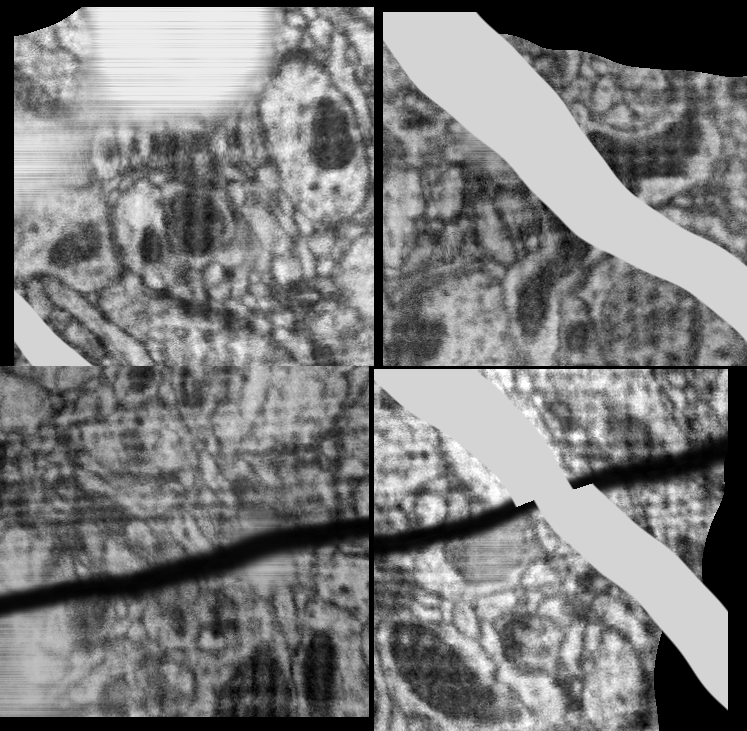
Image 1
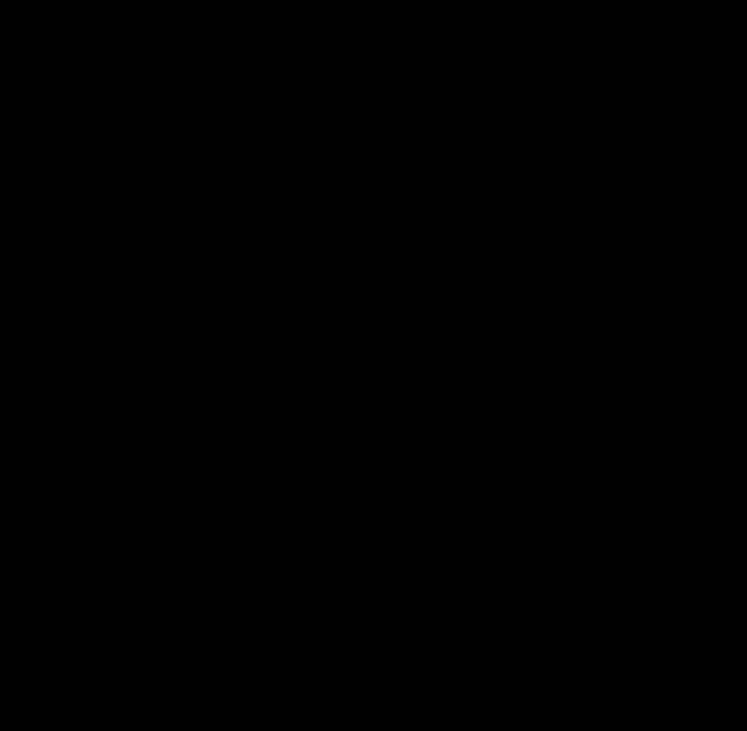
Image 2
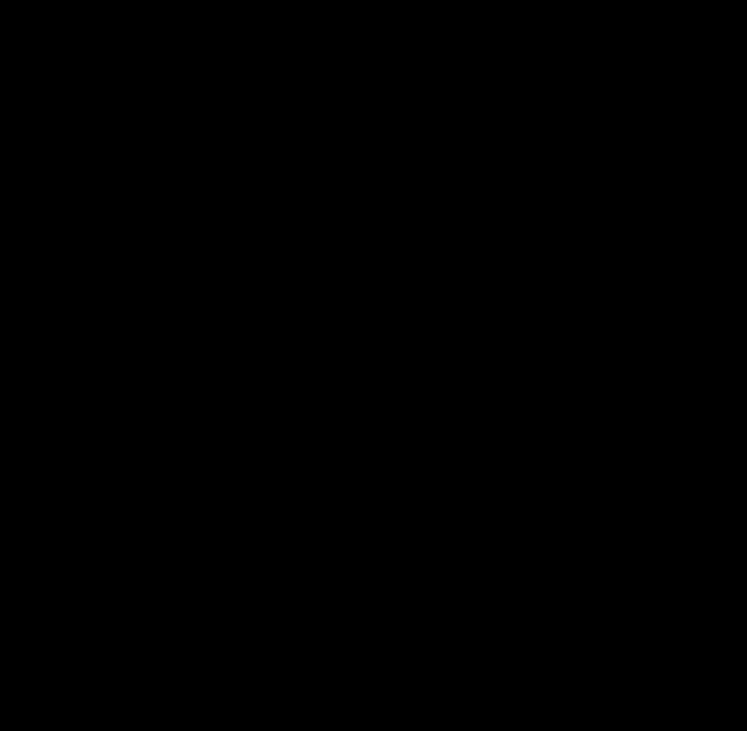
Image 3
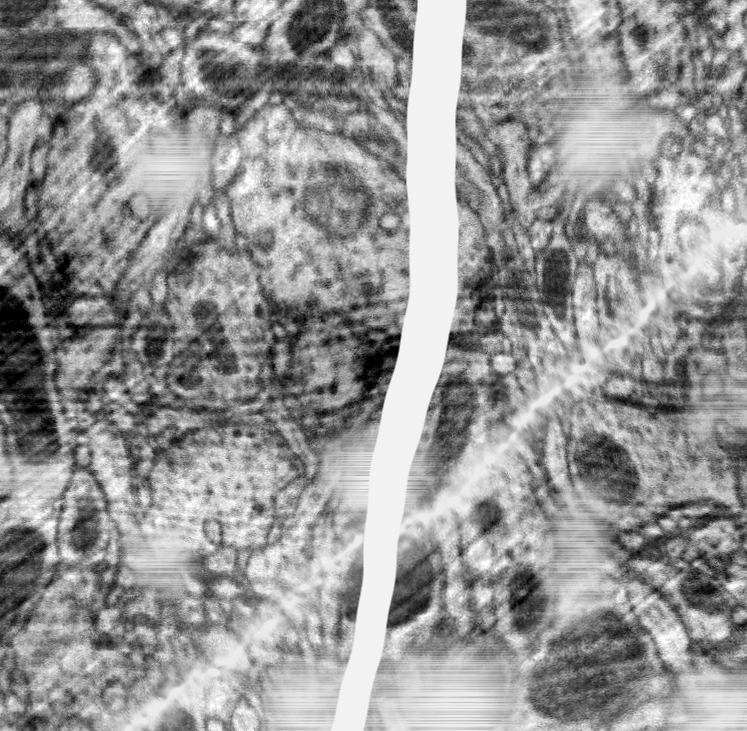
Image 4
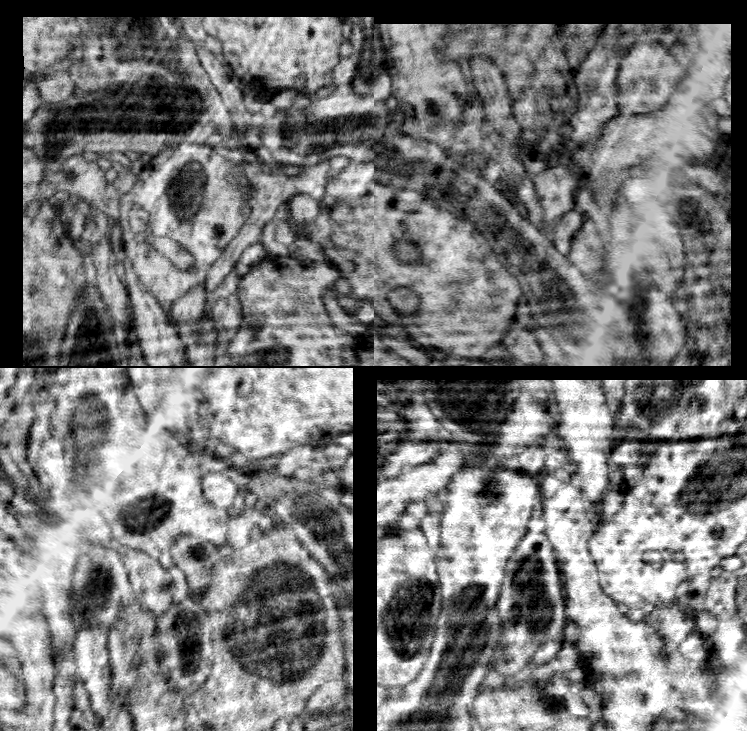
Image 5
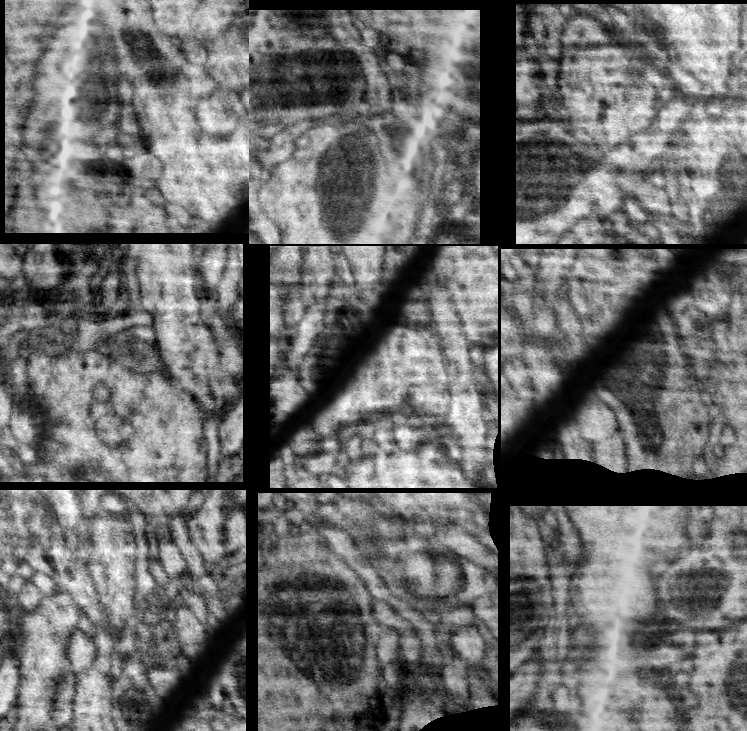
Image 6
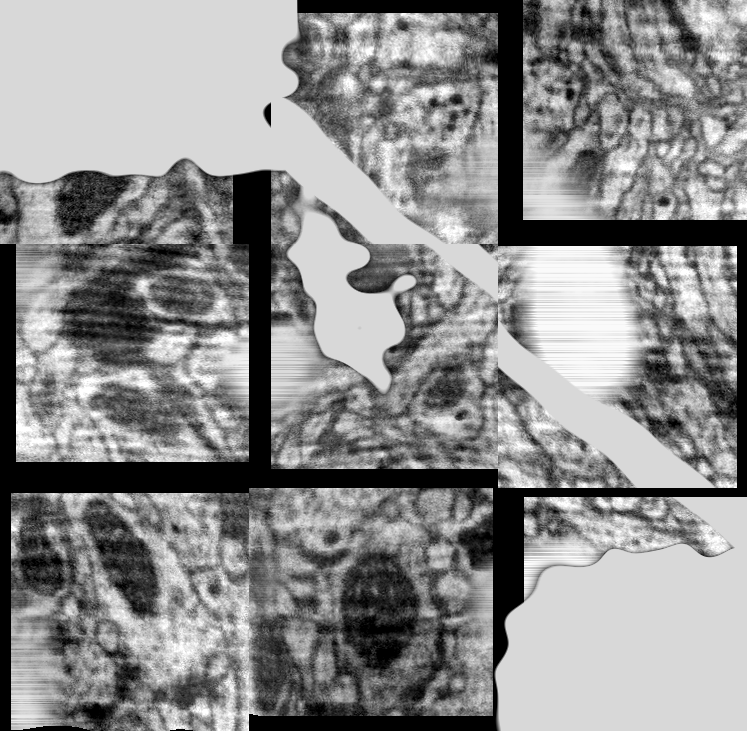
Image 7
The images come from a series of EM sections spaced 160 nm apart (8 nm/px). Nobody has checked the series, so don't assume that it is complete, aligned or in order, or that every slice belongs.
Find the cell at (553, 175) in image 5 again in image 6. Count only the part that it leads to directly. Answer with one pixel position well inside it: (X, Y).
(234, 432)

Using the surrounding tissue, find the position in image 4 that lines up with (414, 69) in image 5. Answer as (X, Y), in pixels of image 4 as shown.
(377, 31)

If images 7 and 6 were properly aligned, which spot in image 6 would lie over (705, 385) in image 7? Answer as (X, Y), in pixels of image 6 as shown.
(438, 334)

